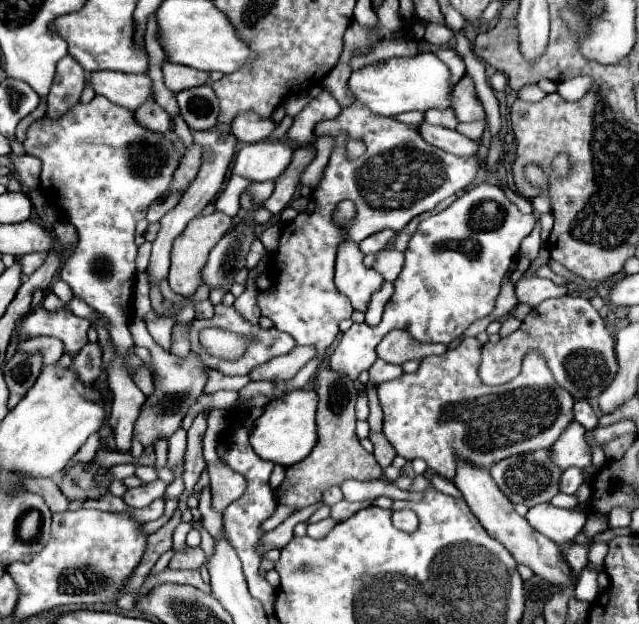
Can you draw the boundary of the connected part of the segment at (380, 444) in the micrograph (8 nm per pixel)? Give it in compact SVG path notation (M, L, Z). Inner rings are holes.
M382 433L380 435L370 435L370 441L374 443L374 457L376 457L378 465L382 469L386 469L392 463L392 459L396 457L396 451L390 447L390 443L386 439L382 439Z

